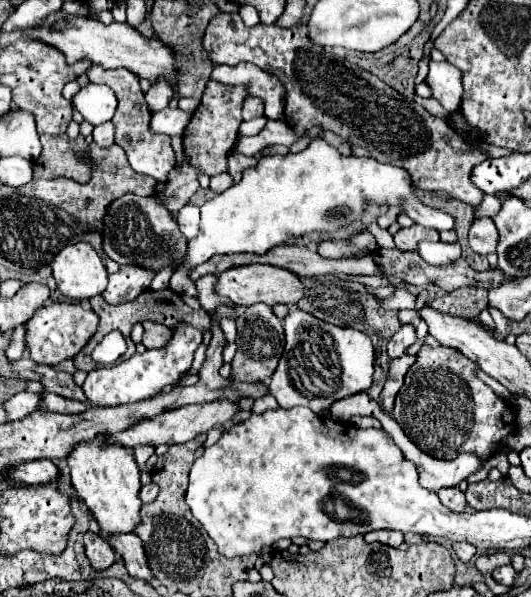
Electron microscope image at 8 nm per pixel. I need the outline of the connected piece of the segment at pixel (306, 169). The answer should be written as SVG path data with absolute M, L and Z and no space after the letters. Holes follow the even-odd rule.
M314 140L300 154L260 158L254 168L244 172L238 184L214 196L200 208L200 232L188 242L186 266L170 278L169 286L182 296L198 297L195 283L188 278L190 266L202 264L216 254L264 254L290 238L298 238L314 230L334 232L340 226L356 220L370 204L404 206L406 214L416 224L434 228L438 232L454 228L454 218L450 214L434 210L418 200L416 188L412 186L406 170L380 164L372 158L342 156L324 140ZM216 234L222 234L222 244L216 244Z

